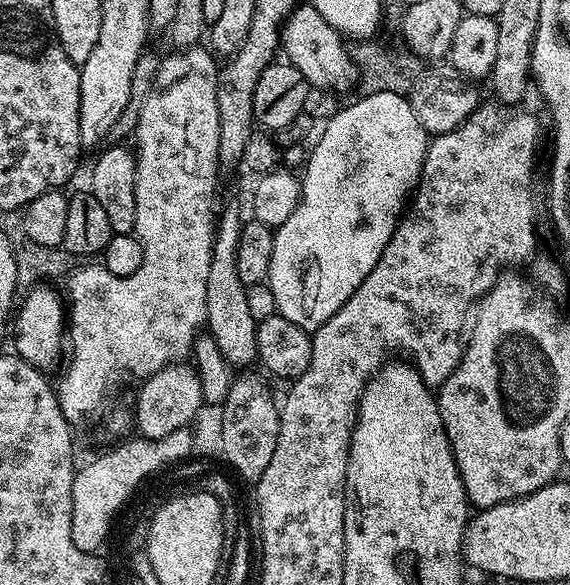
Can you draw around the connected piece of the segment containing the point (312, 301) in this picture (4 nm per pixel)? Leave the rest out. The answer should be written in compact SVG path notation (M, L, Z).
M372 92L362 97L347 107L346 104L339 106L335 115L325 120L323 127L326 128L318 144L309 148L300 175L299 203L292 215L273 232L268 282L272 297L276 297L276 312L307 333L324 325L324 321L360 289L364 277L376 269L376 261L380 261L388 241L394 236L398 220L422 175L428 136L409 98L392 92Z

